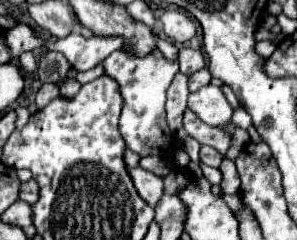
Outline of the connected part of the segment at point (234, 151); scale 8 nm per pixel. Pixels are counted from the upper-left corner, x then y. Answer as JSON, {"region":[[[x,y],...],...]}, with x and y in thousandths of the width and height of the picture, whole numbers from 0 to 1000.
{"region":[[[761,513],[754,521],[781,563],[788,563],[788,613],[774,621],[774,638],[761,638],[761,654],[774,663],[774,671],[795,671],[795,654],[801,654],[801,638],[815,629],[815,604],[828,604],[828,596],[842,596],[842,563],[835,563],[835,546],[822,546],[822,538],[801,538],[801,529],[788,529],[781,513]]]}

